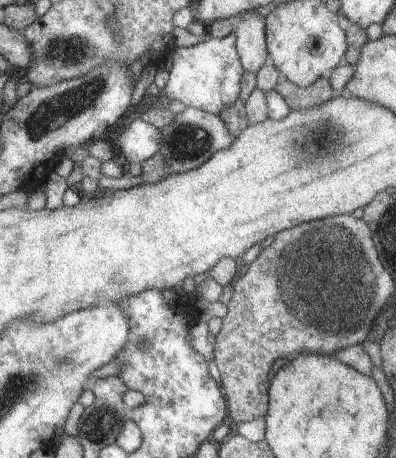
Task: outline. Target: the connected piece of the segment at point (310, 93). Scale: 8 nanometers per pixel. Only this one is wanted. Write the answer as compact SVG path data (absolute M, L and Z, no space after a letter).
M282 78L274 88L293 111L318 107L333 99L333 89L329 78L316 80L311 87L298 87L296 84Z

